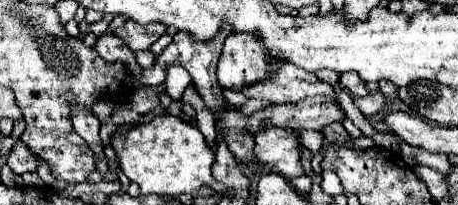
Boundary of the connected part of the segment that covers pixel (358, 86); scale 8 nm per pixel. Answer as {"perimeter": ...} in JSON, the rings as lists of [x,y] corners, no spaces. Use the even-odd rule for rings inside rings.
{"perimeter":[[[343,73],[343,75],[341,75],[341,85],[343,85],[349,93],[353,93],[355,97],[367,95],[365,83],[361,81],[361,77],[357,77],[357,73]]]}

